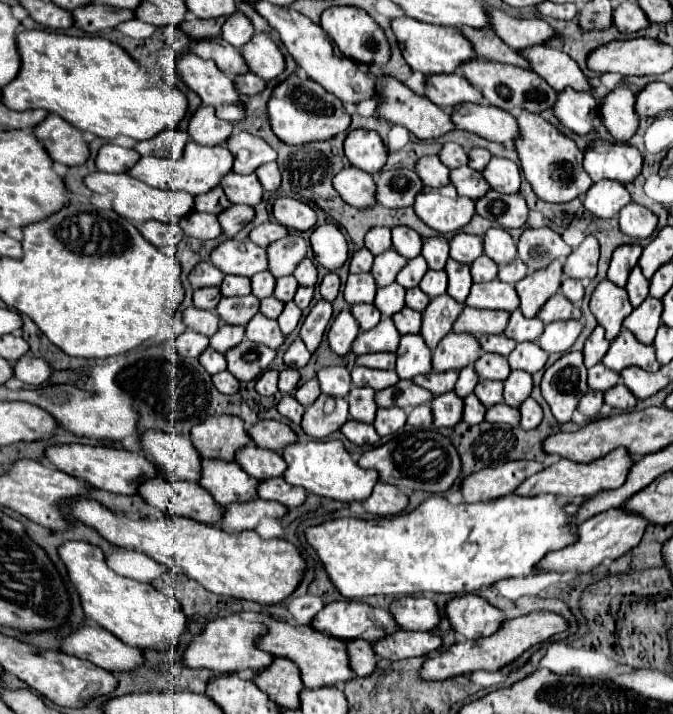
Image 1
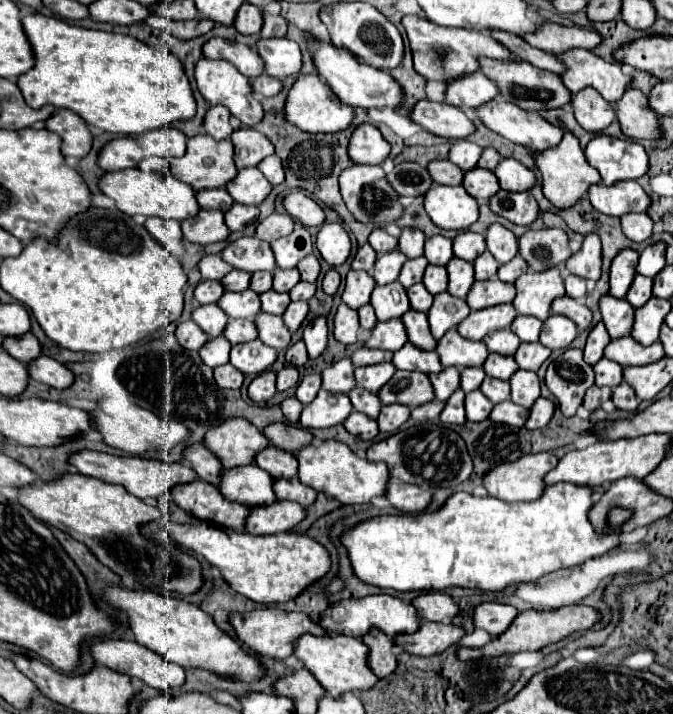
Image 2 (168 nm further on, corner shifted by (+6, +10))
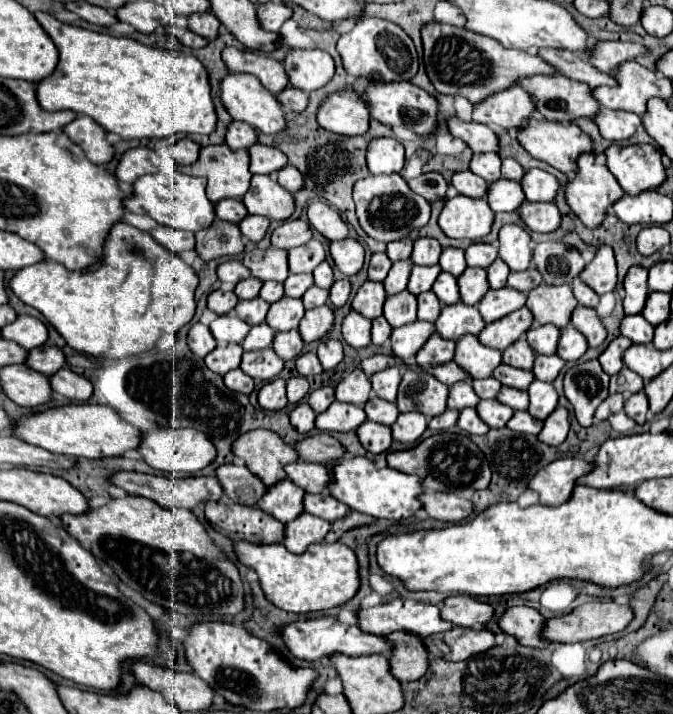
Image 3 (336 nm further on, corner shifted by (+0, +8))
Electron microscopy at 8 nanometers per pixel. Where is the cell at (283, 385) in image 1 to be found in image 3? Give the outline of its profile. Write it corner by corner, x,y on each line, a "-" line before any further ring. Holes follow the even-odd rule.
299,375
299,377
291,377
287,381
287,399
289,399
289,403
299,403
307,395
307,391
309,391
309,383
307,383
305,377

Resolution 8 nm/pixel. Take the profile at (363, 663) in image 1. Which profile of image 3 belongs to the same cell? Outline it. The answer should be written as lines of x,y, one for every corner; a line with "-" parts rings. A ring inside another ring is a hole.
395,631
389,633
385,639
389,639
393,649
389,659
389,671
393,673
393,677
397,677
399,681
415,681
423,677
423,673
427,671
427,651
421,637

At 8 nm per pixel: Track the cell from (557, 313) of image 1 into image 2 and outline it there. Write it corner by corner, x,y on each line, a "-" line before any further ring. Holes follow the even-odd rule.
567,295
555,299
553,305
551,305
551,309
553,309
555,315
565,315
565,317
569,317
569,319
577,325
579,331
585,331
585,329
591,327
591,319
593,319
593,317
591,317
591,311
589,311
583,303
575,301
575,299
567,297

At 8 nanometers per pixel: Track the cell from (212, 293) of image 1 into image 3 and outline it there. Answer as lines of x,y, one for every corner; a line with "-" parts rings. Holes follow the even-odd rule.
215,289
209,293
207,297
207,307
211,311
215,311
217,315
225,315
229,313
235,305
237,305
237,295
233,291
221,291
221,289

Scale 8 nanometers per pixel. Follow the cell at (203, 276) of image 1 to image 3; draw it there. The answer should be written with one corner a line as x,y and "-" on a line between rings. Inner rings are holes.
231,259
231,261
225,261
225,263
221,263
219,267
217,267
217,277
219,277
219,281
229,281
229,283
239,283
241,279
245,279
245,277
249,277
251,275
251,271
247,269
247,267
243,267
243,263
241,261
237,261
237,259

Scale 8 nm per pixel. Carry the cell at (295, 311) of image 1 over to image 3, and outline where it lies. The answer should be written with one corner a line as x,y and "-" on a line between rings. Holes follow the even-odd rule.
321,305
321,307
305,311
299,323
299,335
303,337
305,343
309,343
309,341
325,337
331,325
333,325
333,311
327,305

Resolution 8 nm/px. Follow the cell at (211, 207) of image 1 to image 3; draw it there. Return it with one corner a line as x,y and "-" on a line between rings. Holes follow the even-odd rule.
221,199
215,203
215,215
219,219
239,223
247,215
247,209
239,199

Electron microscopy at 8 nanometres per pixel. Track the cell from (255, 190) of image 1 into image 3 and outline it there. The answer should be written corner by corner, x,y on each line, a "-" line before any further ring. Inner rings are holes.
253,175
251,187
243,197
243,205
249,213
269,219
287,219
295,209
293,195
285,191
271,175

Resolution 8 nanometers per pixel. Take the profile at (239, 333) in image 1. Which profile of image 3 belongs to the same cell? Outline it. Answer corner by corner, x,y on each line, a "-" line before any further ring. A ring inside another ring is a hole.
259,323
259,325
251,327
251,331
247,333
247,337
245,337
245,341
241,343
241,347
243,347
245,351
265,349
265,347
271,347
273,337
275,337
275,331
273,331
267,323

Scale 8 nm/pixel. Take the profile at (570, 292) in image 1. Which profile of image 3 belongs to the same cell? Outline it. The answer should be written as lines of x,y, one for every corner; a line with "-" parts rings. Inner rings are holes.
575,277
575,279
573,279
571,289
573,289
575,299
577,299
581,305
585,305
585,307
595,307
595,305
597,305
599,295
597,295
593,289
589,289
589,287
579,279
579,277

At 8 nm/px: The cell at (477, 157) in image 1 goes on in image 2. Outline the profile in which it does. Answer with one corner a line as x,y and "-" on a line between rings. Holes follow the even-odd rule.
487,147
485,151
483,151
483,155
481,155
481,159
479,159
479,167
483,167
483,169
489,169
489,171
493,171
497,165
499,165
499,161
501,161
501,155
495,151
495,149
491,149
491,147

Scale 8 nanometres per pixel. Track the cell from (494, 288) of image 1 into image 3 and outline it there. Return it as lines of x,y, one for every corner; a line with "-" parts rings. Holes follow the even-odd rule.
503,287
503,289
489,289
483,299
477,303
477,309
481,313
481,317
485,319
485,323
497,321
505,315
509,315
511,311
517,311
525,305
527,295
521,291
515,291
511,287

